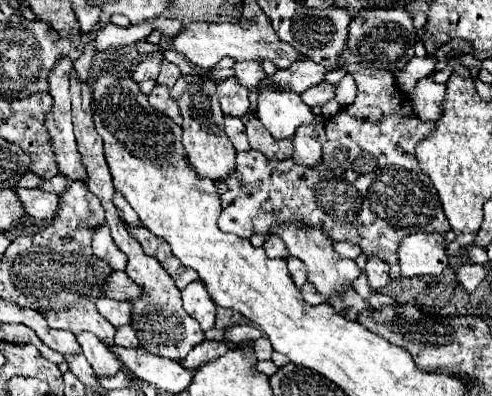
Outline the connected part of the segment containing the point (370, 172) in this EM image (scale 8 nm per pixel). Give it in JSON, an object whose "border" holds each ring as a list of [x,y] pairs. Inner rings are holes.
{"border":[[[348,65],[346,73],[354,77],[358,95],[352,105],[342,107],[332,119],[326,121],[328,141],[324,143],[320,165],[316,169],[308,169],[298,165],[294,159],[270,161],[258,151],[240,151],[236,155],[236,171],[240,171],[240,179],[220,179],[220,183],[216,183],[222,199],[222,213],[218,223],[222,231],[236,233],[240,237],[250,237],[252,233],[270,233],[272,225],[286,221],[300,221],[310,227],[320,227],[332,241],[356,243],[364,255],[378,255],[384,259],[390,265],[390,277],[396,279],[400,277],[398,245],[406,235],[420,231],[450,231],[450,223],[444,217],[440,197],[414,157],[416,143],[428,135],[434,123],[424,123],[414,115],[408,99],[396,87],[392,71]]]}

